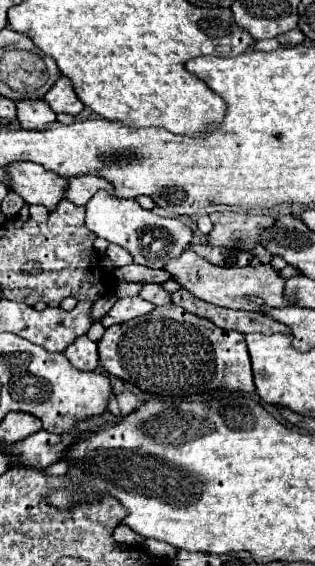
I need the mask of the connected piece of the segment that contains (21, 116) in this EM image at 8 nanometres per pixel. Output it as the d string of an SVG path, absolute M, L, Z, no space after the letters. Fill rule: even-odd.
M24 100L16 106L18 122L24 130L46 130L56 120L56 114L42 100Z

